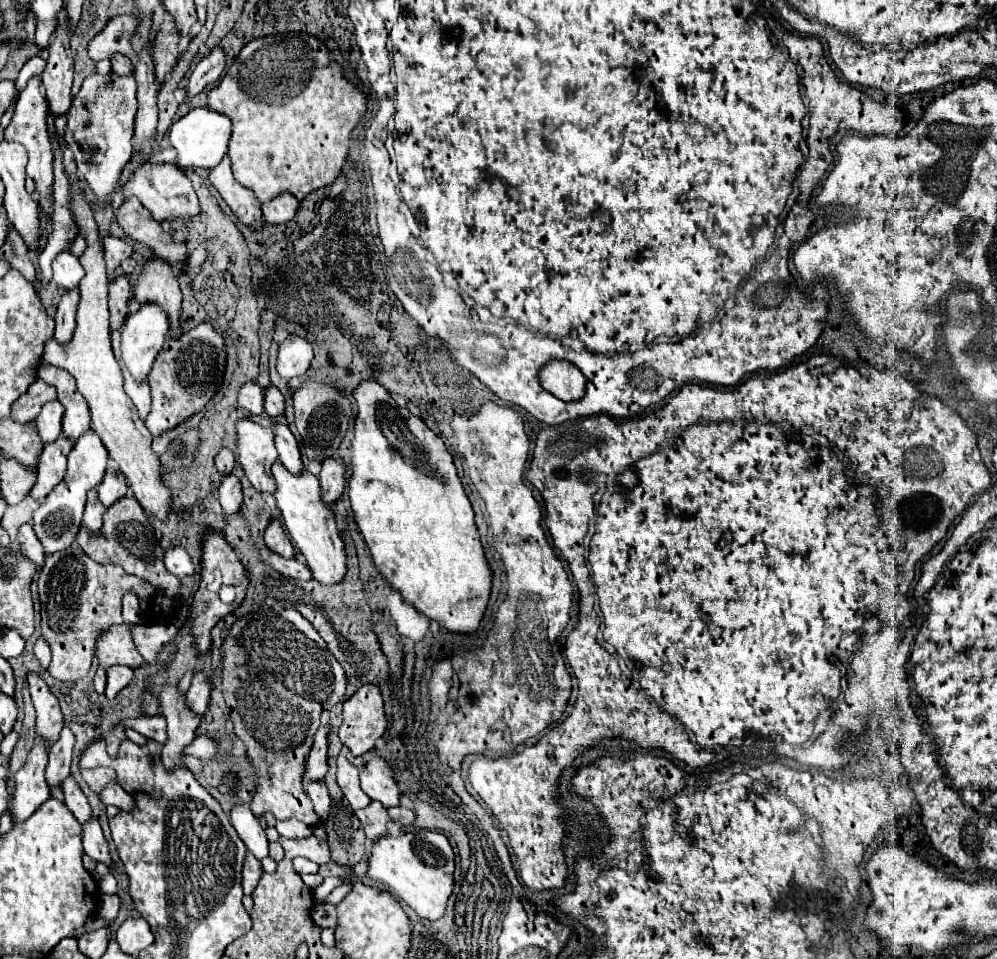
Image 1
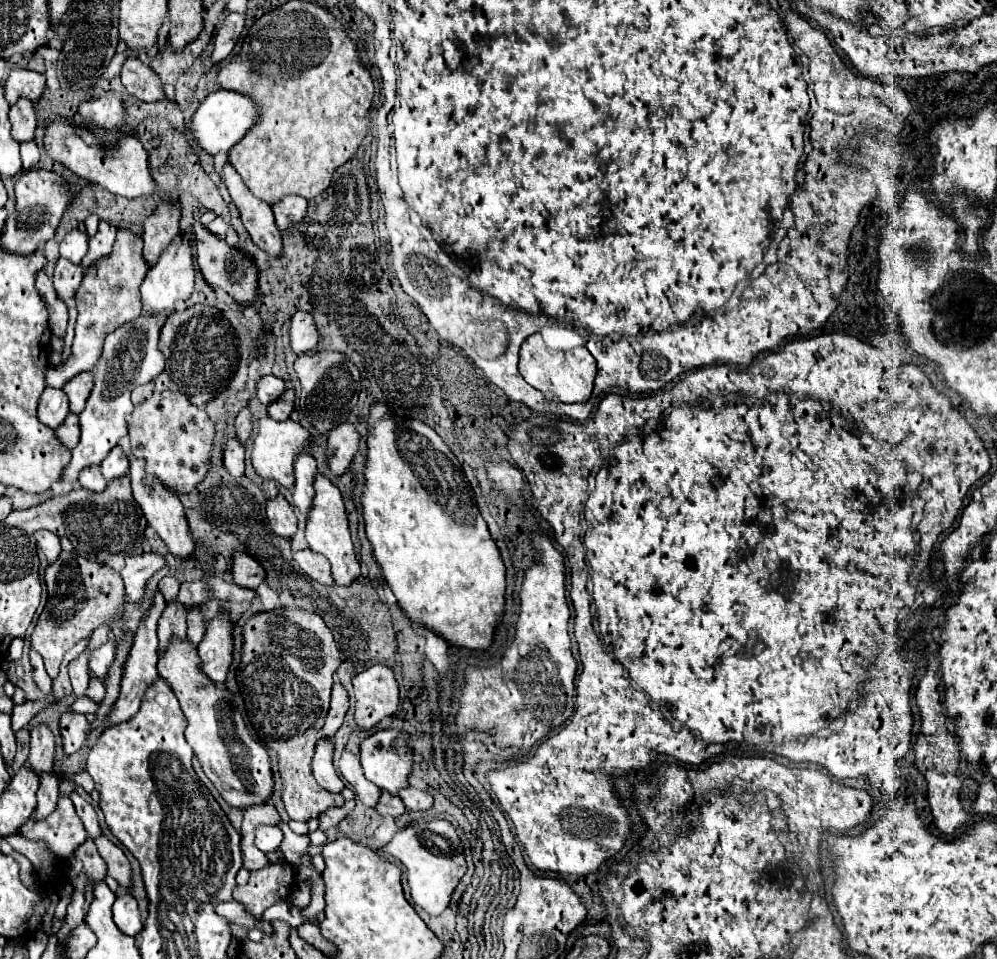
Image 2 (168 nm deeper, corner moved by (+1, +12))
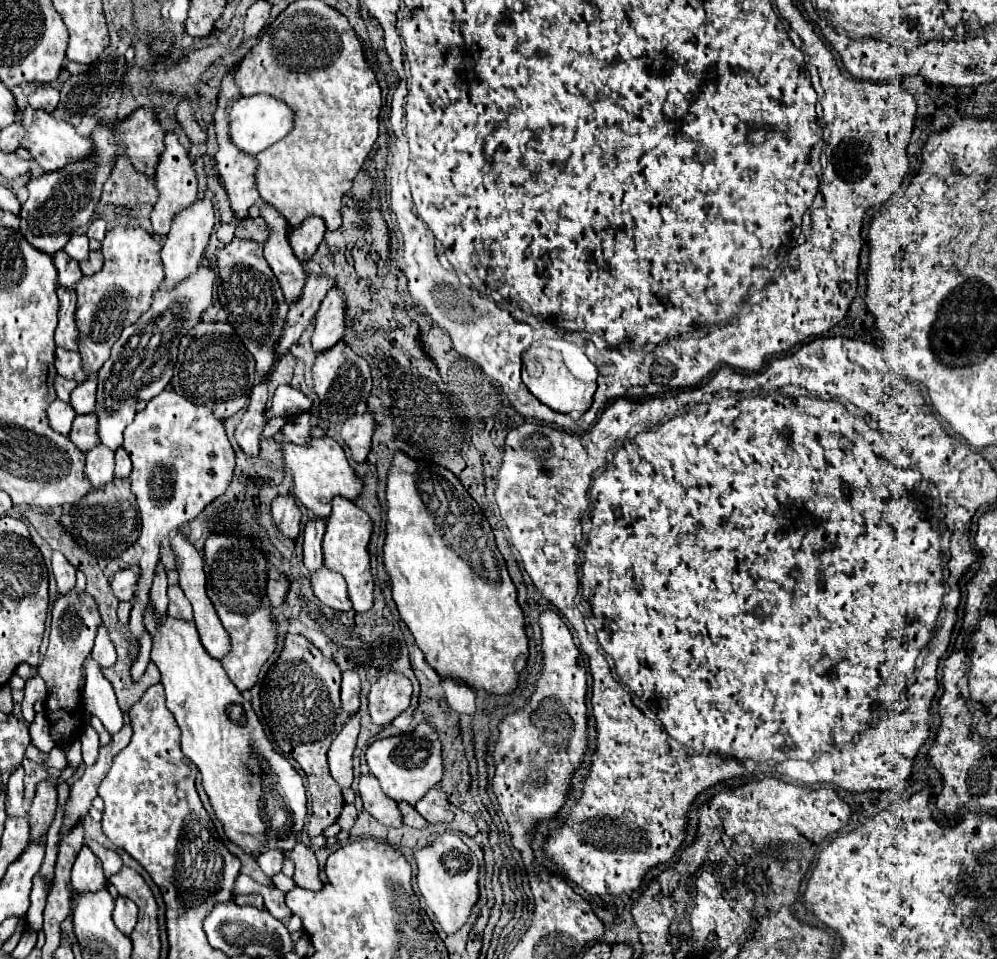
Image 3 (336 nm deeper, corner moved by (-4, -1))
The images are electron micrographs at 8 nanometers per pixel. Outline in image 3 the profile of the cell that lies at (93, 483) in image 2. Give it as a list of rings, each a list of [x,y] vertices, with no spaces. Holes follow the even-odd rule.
[[[95,446],[87,452],[87,464],[85,464],[85,476],[89,478],[91,486],[107,486],[113,476],[113,452],[105,446]]]

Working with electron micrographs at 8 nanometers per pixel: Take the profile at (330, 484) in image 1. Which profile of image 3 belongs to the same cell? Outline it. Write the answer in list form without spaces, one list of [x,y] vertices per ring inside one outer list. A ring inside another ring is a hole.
[[[369,412],[349,418],[341,428],[341,438],[347,444],[351,458],[355,462],[365,462],[369,450],[371,450],[371,436],[373,436],[375,420]]]

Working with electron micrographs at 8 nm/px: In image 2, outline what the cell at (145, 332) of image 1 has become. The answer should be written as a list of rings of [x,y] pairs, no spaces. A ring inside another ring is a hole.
[[[178,235],[170,245],[160,253],[156,263],[148,269],[146,279],[140,287],[144,313],[172,313],[178,307],[178,299],[188,299],[194,289],[194,253],[190,247],[190,237]]]

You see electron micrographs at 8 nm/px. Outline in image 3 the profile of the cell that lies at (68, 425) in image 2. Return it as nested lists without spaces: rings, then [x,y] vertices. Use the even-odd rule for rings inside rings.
[[[95,414],[77,416],[77,418],[73,420],[73,430],[69,432],[69,440],[71,440],[83,454],[85,454],[87,450],[91,450],[95,444],[99,444]]]

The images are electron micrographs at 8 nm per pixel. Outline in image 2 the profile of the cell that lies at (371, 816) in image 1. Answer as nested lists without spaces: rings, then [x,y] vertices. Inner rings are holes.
[[[382,791],[382,797],[376,805],[376,811],[384,817],[398,817],[406,811],[406,807],[398,795],[390,795],[388,791]]]

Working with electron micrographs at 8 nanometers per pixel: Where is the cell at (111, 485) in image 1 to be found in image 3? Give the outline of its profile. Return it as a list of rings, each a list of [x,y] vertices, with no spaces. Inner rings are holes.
[[[123,448],[115,452],[115,476],[117,478],[129,478],[131,474],[131,460]]]

